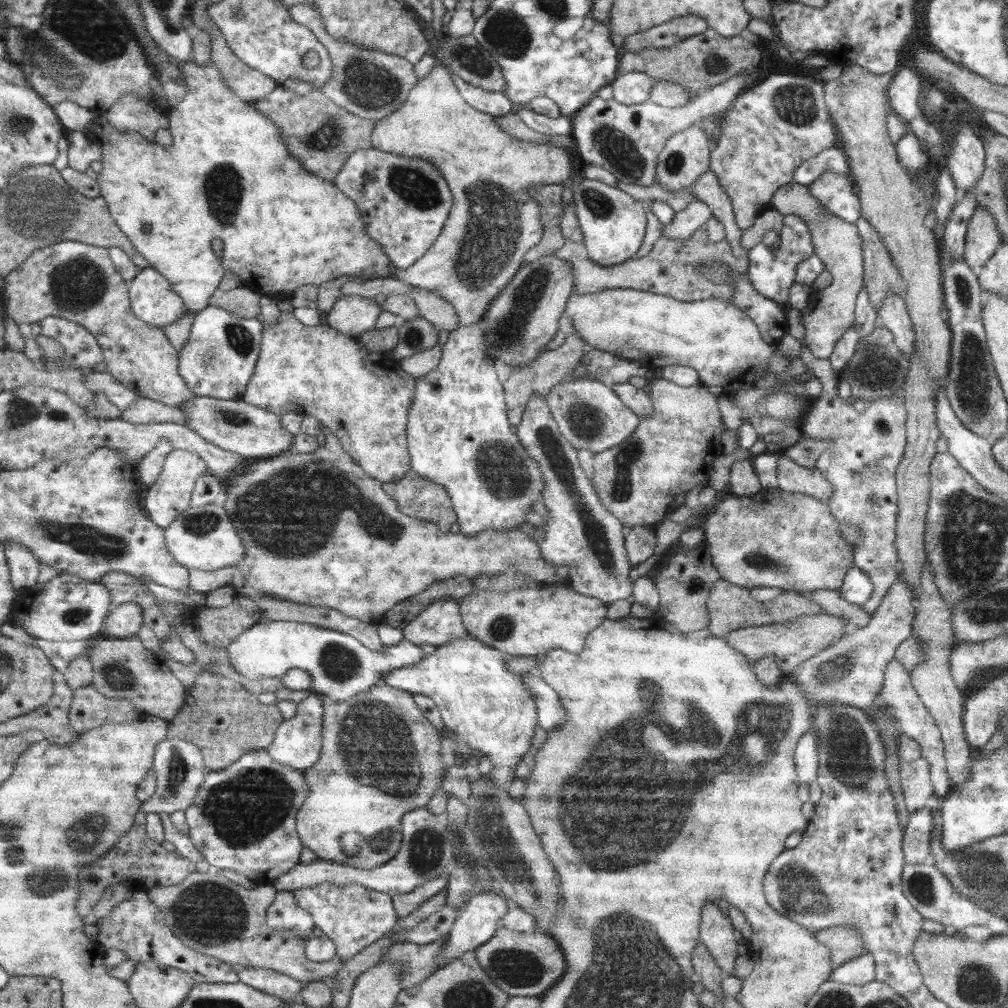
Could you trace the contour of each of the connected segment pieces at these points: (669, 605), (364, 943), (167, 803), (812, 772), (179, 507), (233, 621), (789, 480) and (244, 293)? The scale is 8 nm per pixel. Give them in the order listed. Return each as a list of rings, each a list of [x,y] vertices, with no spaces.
[[[705,542],[693,549],[680,548],[674,556],[668,558],[666,566],[656,574],[655,585],[659,592],[659,607],[657,608],[659,616],[685,633],[708,627],[707,598],[713,582],[720,578],[720,573],[712,564],[709,546]]]
[[[324,882],[316,887],[300,888],[292,892],[298,906],[312,915],[315,926],[336,945],[336,956],[343,962],[383,938],[399,919],[389,894],[360,884],[346,883],[338,887]]]
[[[166,738],[164,742],[156,743],[151,773],[155,777],[155,791],[147,802],[141,804],[140,811],[169,816],[192,806],[198,789],[204,784],[207,769],[204,755],[194,743],[180,740],[180,738],[172,738],[172,740]]]
[[[814,729],[808,730],[798,740],[794,752],[794,764],[796,766],[799,781],[810,784],[816,781],[818,775],[818,740]]]
[[[178,449],[167,454],[162,471],[156,482],[148,488],[147,497],[144,499],[143,508],[147,511],[150,520],[160,528],[168,528],[176,517],[191,507],[191,494],[196,479],[206,472],[208,472],[206,463],[196,453]]]
[[[237,594],[233,601],[228,605],[220,608],[214,607],[199,607],[196,613],[195,608],[195,624],[199,628],[201,637],[207,644],[214,646],[214,648],[227,648],[227,646],[236,640],[243,632],[246,632],[254,623],[259,622],[262,615],[262,610],[256,602],[249,596]]]
[[[781,453],[777,468],[777,481],[780,490],[807,494],[827,505],[833,495],[832,483],[816,467],[809,469],[800,466],[784,453]]]
[[[245,286],[228,291],[217,289],[208,305],[227,310],[240,318],[258,318],[260,299],[259,293]]]

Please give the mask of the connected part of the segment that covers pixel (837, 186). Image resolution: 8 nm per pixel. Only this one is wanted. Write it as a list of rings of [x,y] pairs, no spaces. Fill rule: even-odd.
[[[831,170],[823,172],[808,186],[811,195],[821,202],[821,207],[831,215],[839,216],[846,222],[855,224],[861,217],[857,188],[852,178],[836,174]]]

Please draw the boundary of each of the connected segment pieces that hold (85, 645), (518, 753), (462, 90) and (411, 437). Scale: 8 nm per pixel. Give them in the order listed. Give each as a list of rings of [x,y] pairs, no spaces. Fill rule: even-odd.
[[[34,638],[56,671],[63,673],[76,656],[86,653],[94,639],[86,641],[50,641]]]
[[[472,636],[455,638],[438,645],[436,650],[425,654],[420,662],[399,670],[391,670],[380,684],[432,698],[441,714],[445,729],[453,730],[457,734],[465,750],[490,760],[494,765],[494,770],[488,773],[490,779],[496,783],[498,789],[507,791],[515,778],[514,769],[522,755],[530,749],[538,726],[538,715],[535,698],[524,686],[523,680],[510,672],[501,650],[496,650]]]
[[[449,70],[460,96],[464,98],[466,104],[473,109],[480,110],[481,113],[492,114],[493,116],[502,116],[515,112],[513,102],[503,93],[492,90],[484,90],[479,86],[468,84],[460,75]]]
[[[482,324],[461,326],[452,331],[446,343],[441,349],[441,359],[438,366],[426,376],[415,378],[416,388],[414,389],[414,399],[408,411],[407,422],[407,445],[410,453],[411,468],[420,476],[443,486],[451,498],[453,509],[456,513],[457,523],[460,525],[460,534],[464,536],[474,536],[483,530],[492,532],[510,532],[516,530],[523,522],[526,522],[526,513],[532,511],[533,502],[543,500],[543,488],[545,485],[540,467],[537,462],[525,453],[524,447],[517,435],[511,431],[509,418],[507,417],[507,407],[504,399],[504,390],[500,379],[497,377],[495,363],[492,358],[488,358],[484,352],[484,328]]]

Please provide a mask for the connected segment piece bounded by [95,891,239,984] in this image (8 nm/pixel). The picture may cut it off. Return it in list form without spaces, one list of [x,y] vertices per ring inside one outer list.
[[[134,891],[129,900],[120,902],[110,915],[95,922],[98,929],[97,941],[105,950],[117,948],[136,962],[156,961],[187,972],[197,983],[233,983],[239,980],[236,970],[217,958],[188,948],[166,926],[164,915],[149,899],[148,892]]]

